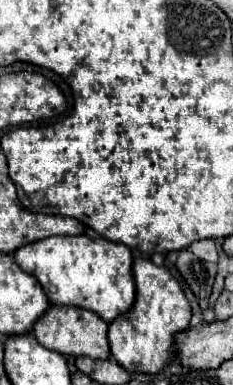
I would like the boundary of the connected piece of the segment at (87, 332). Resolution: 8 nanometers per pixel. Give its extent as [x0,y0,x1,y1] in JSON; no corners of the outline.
[33,305,109,359]

